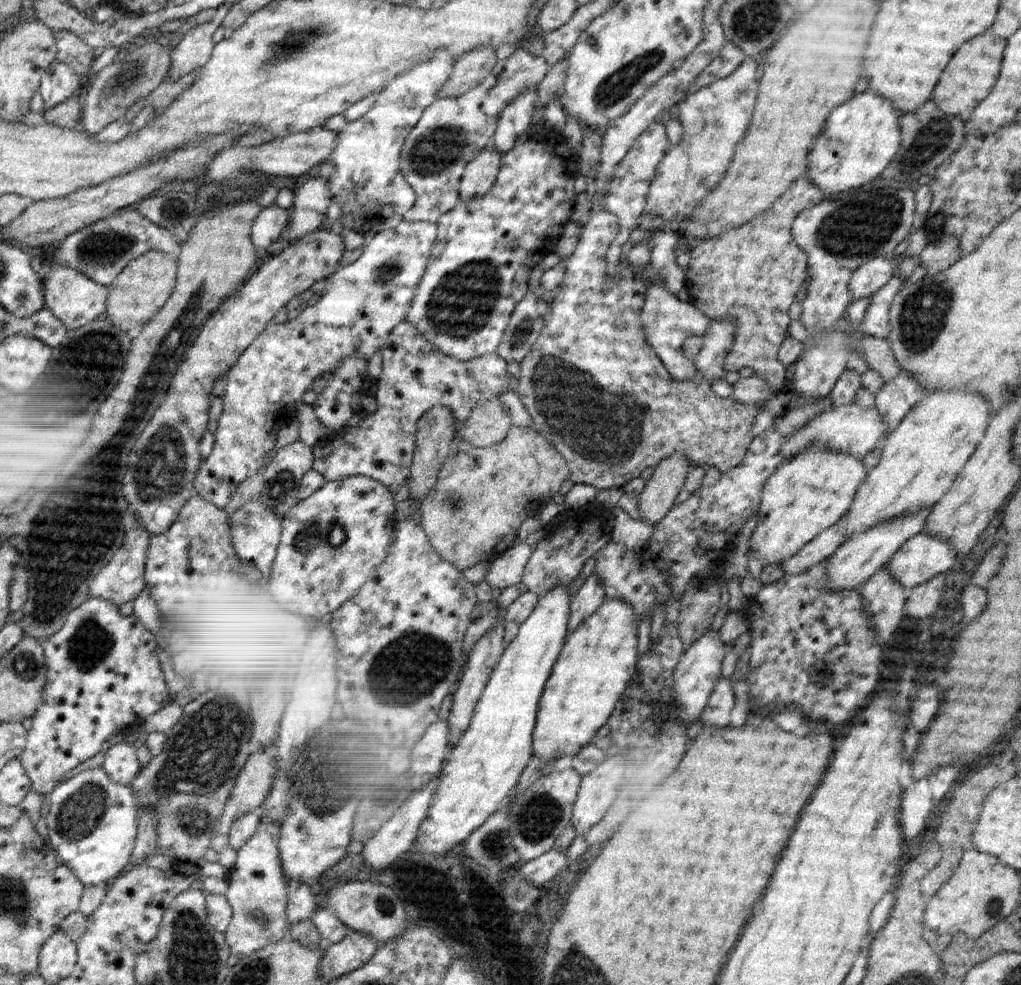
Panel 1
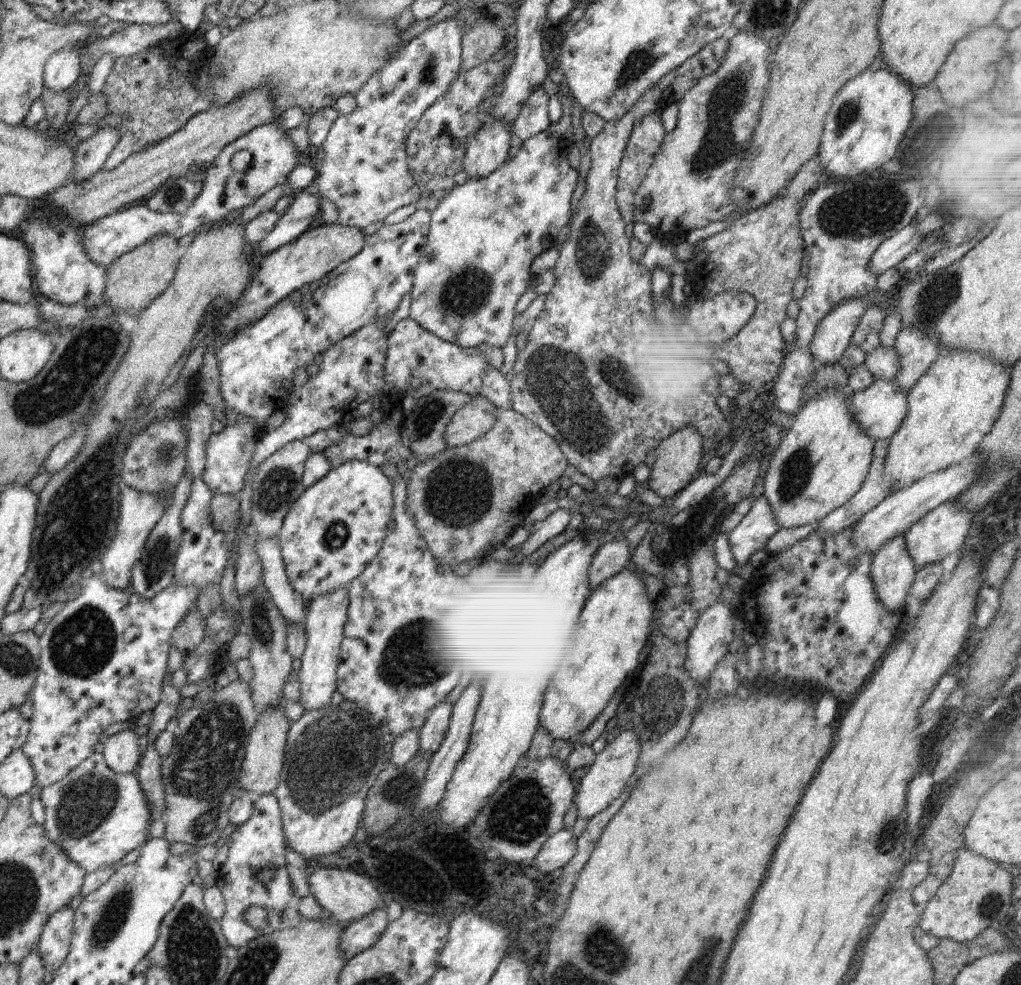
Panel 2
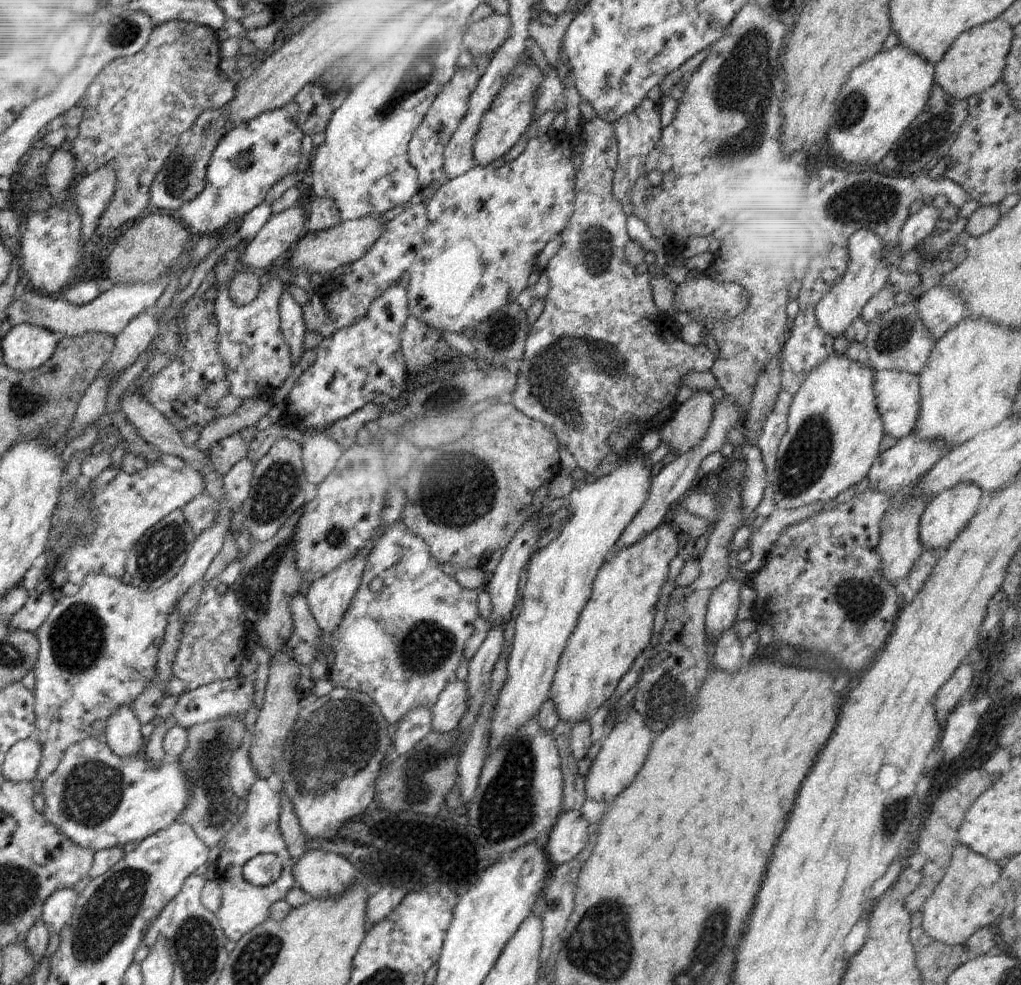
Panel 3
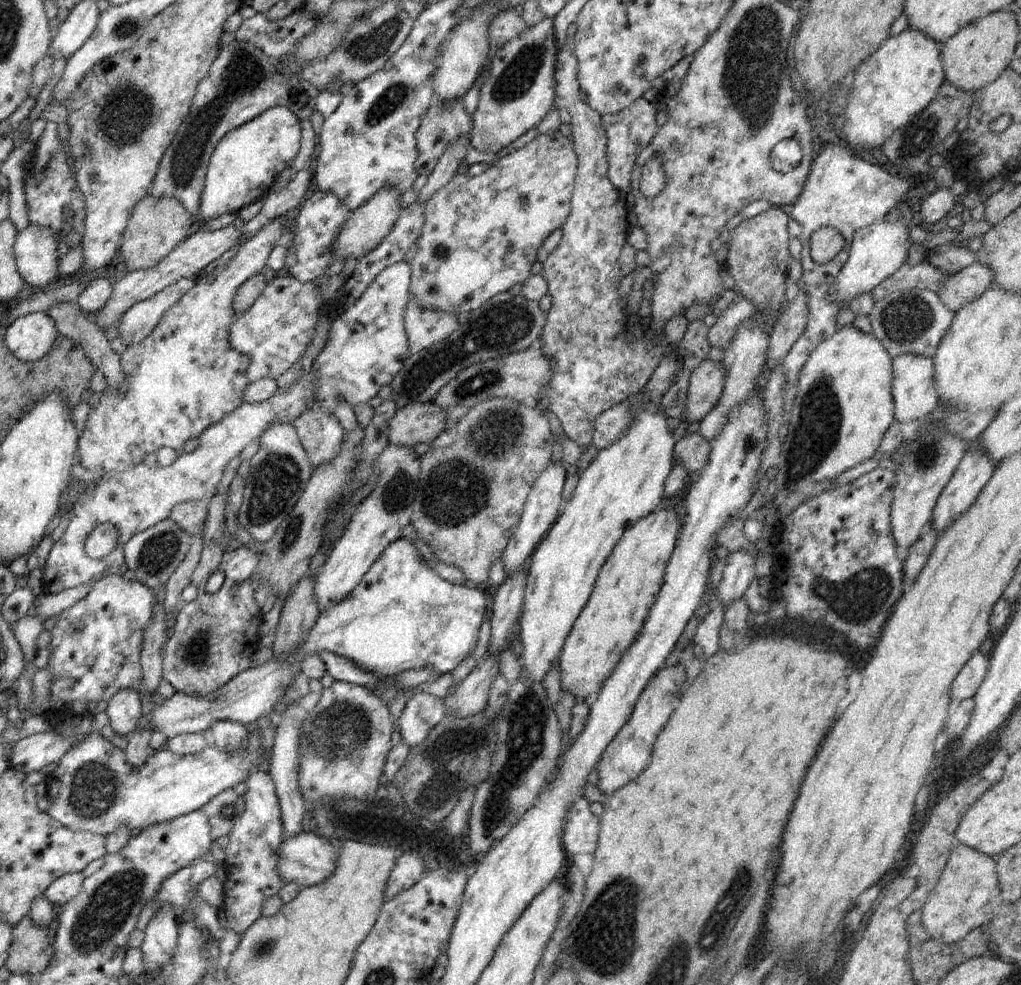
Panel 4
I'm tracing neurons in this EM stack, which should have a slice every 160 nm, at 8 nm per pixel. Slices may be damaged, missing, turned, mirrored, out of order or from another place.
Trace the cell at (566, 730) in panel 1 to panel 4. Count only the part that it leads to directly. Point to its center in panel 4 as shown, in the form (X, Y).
(613, 618)

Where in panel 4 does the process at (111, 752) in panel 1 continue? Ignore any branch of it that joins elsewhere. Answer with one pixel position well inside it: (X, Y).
(125, 711)

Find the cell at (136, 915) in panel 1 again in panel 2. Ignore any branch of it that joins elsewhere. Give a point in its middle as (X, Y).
(116, 927)

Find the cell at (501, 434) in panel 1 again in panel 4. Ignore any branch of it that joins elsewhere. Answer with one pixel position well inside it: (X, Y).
(420, 424)

